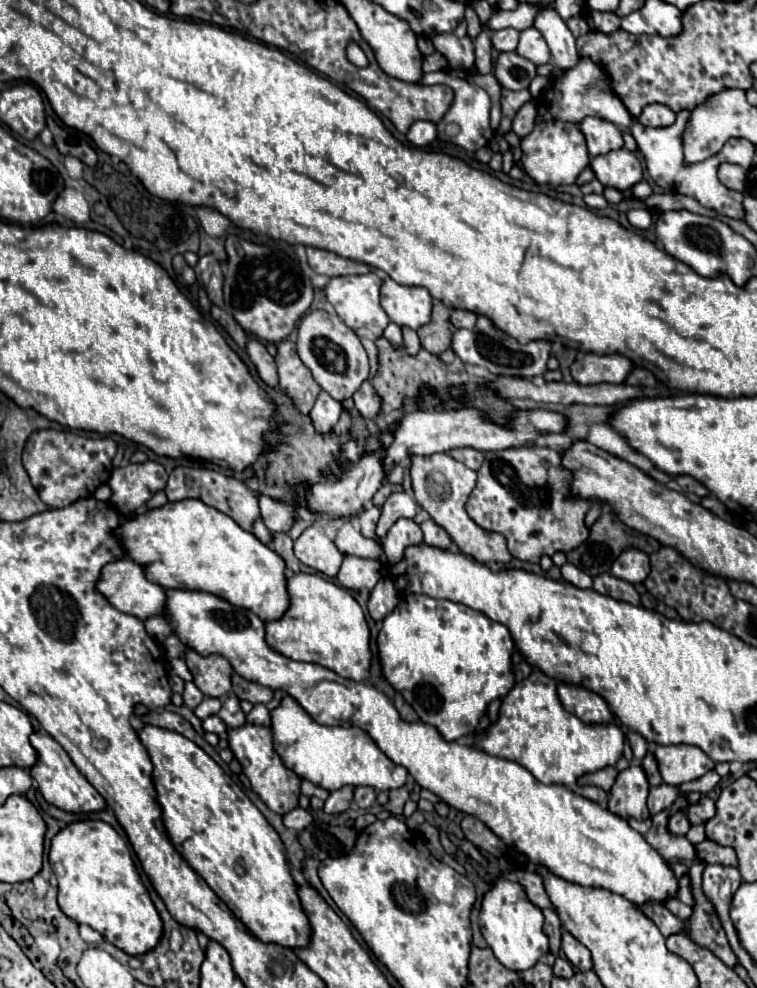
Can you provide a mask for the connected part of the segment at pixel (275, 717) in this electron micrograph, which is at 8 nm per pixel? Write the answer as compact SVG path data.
M289 695L271 711L271 723L273 745L277 755L281 755L281 761L301 775L301 779L307 779L327 791L335 791L345 785L369 785L377 791L389 791L403 787L407 781L407 769L393 763L363 729L319 725Z

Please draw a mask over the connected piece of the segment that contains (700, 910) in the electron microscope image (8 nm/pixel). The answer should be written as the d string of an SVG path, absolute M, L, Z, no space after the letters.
M695 863L689 869L689 877L691 877L691 893L695 899L693 905L693 913L689 917L687 925L687 935L699 943L701 947L707 947L709 951L713 951L713 955L717 955L725 965L733 967L737 963L737 957L733 955L725 931L717 919L717 913L713 911L713 905L709 903L709 899L705 899L703 891L701 891L701 873L703 873L703 863Z

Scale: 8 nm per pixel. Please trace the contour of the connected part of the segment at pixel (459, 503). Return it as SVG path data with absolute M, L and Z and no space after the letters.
M435 453L431 457L413 457L411 459L411 481L413 481L413 491L417 503L431 515L431 519L443 527L449 537L457 543L459 551L481 561L497 561L497 563L507 563L511 561L511 553L507 549L507 541L501 533L485 531L481 529L467 513L465 513L465 503L475 487L477 473L465 467L463 463L457 463L453 457L447 453Z

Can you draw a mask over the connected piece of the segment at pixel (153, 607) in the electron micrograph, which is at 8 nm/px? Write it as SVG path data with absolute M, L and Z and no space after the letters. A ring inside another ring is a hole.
M117 559L117 561L111 561L107 563L103 569L101 569L101 575L95 583L95 589L121 613L127 613L127 615L133 615L133 617L139 617L139 619L147 619L147 617L153 617L153 615L159 615L163 613L165 609L165 589L157 583L151 583L141 565L133 563L131 559Z

